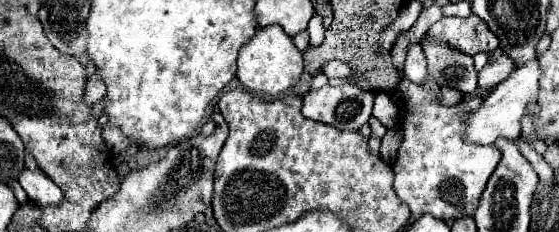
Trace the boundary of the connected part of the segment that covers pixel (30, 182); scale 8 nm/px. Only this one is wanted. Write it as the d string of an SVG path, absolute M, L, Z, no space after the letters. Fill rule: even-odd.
M25 168L19 176L19 184L27 192L29 200L33 200L39 206L59 204L63 200L63 194L61 194L59 186L47 174L43 174L41 170L33 172L33 170Z

